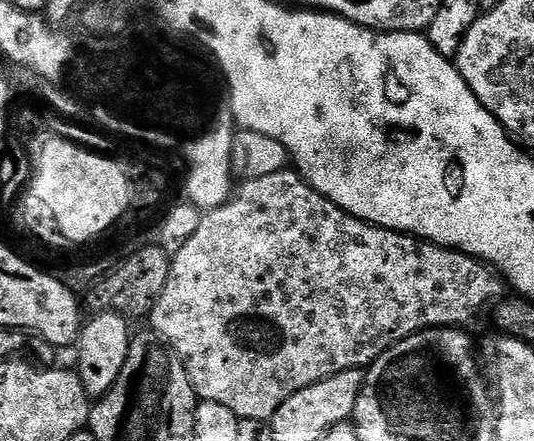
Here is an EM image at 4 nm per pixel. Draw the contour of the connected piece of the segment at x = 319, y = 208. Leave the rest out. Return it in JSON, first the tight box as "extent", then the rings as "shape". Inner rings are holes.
{"extent":[150,170,502,421],"shape":[[[295,170],[244,180],[241,185],[241,188],[239,185],[233,191],[227,202],[204,212],[198,231],[189,238],[186,246],[182,246],[182,250],[178,250],[171,257],[170,278],[166,278],[166,286],[150,313],[151,331],[157,332],[168,343],[168,347],[184,361],[184,369],[197,397],[226,406],[226,410],[230,410],[241,420],[258,418],[271,421],[282,402],[298,394],[298,390],[306,390],[306,386],[314,386],[339,372],[370,366],[387,348],[393,348],[398,341],[412,336],[422,328],[467,325],[467,320],[475,312],[482,311],[484,307],[485,311],[501,295],[502,277],[484,261],[476,259],[475,256],[467,256],[465,252],[456,252],[452,248],[443,248],[441,244],[421,240],[419,236],[410,236],[406,232],[395,232],[359,220],[334,202],[330,202],[330,198],[315,192]]]}

